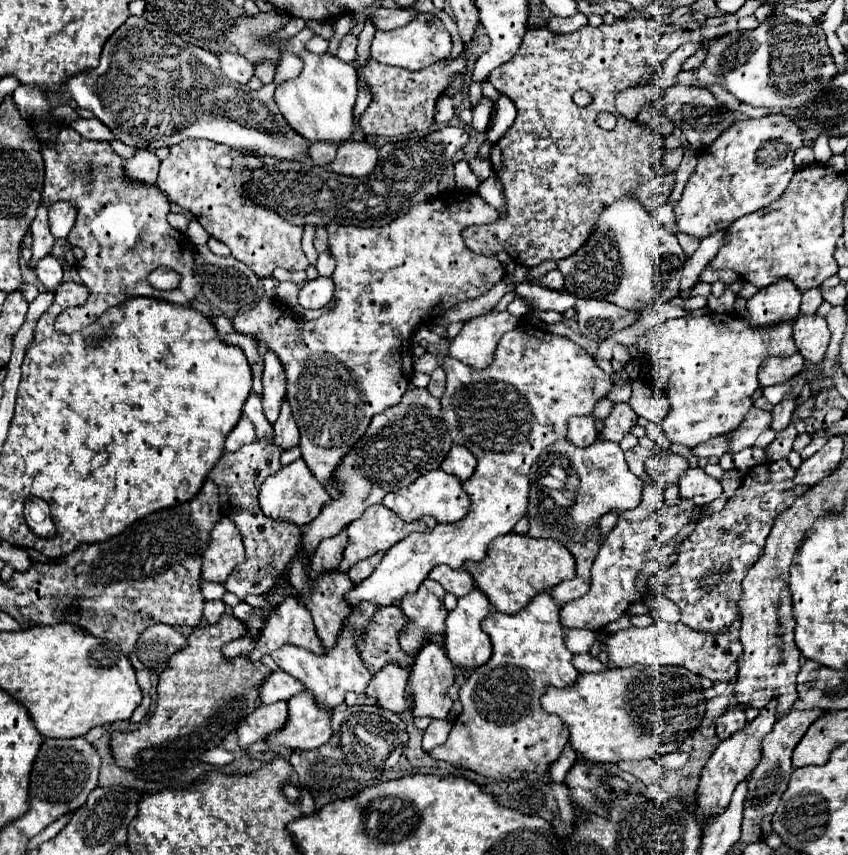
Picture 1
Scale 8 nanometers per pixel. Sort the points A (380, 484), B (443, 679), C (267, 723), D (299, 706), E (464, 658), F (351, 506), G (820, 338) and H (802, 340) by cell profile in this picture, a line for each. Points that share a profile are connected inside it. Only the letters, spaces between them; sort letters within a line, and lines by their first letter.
A F
B
C
D
E
G H

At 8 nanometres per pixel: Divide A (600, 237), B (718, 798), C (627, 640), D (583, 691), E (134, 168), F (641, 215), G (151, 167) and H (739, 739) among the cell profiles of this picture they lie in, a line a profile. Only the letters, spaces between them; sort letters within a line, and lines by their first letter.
A F
B H
C
D
E G

